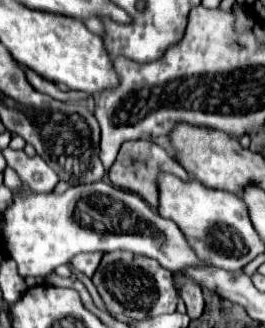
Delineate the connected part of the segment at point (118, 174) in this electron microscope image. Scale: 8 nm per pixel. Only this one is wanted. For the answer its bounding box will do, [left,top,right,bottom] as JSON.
[109,141,191,207]

